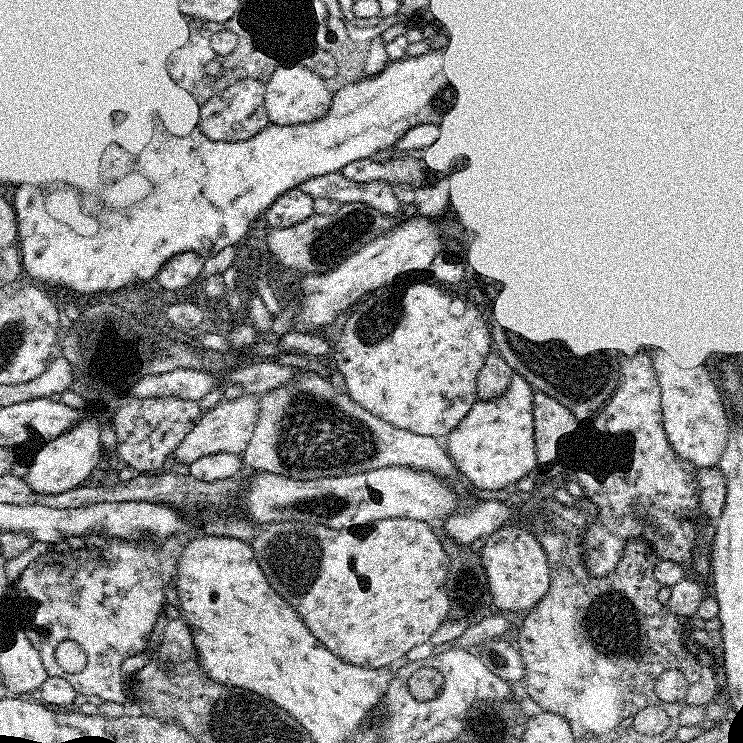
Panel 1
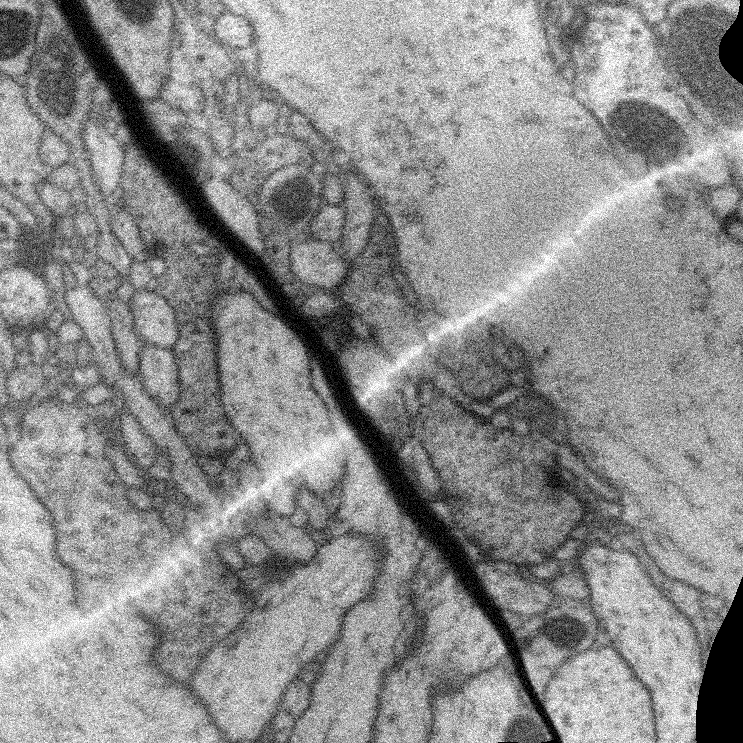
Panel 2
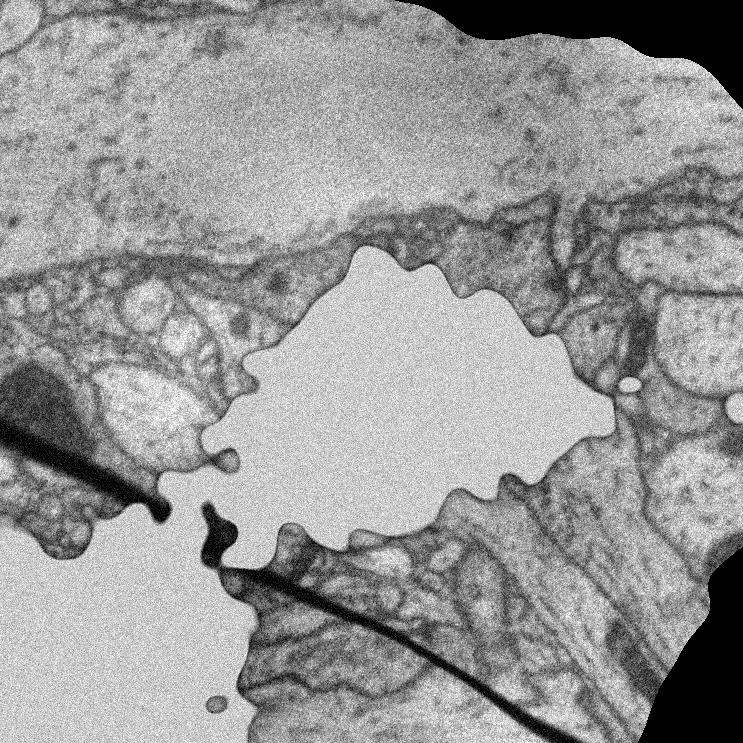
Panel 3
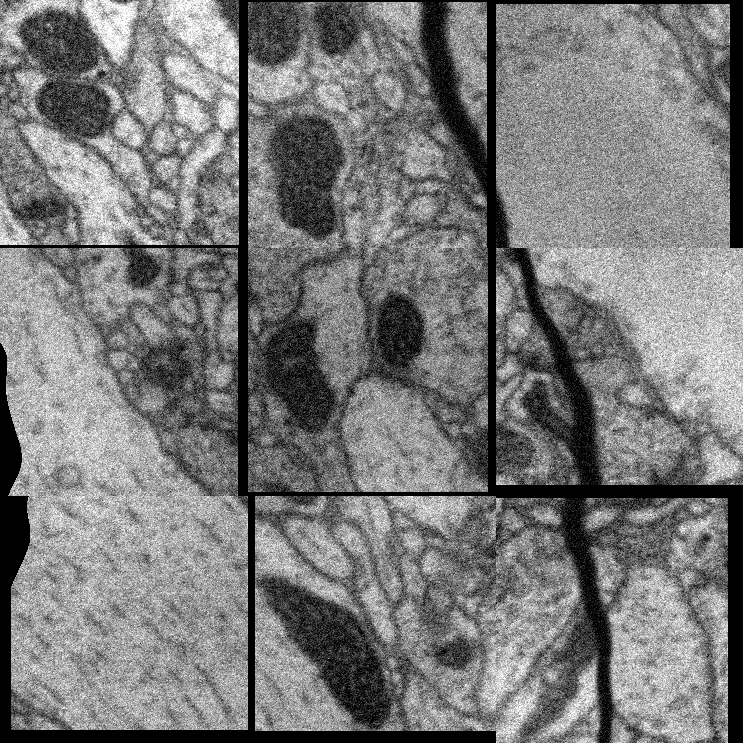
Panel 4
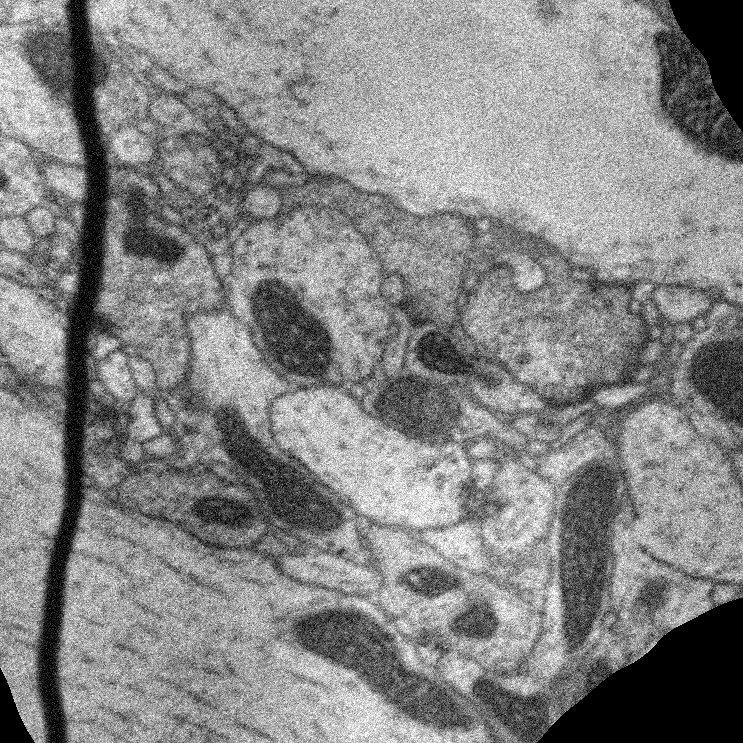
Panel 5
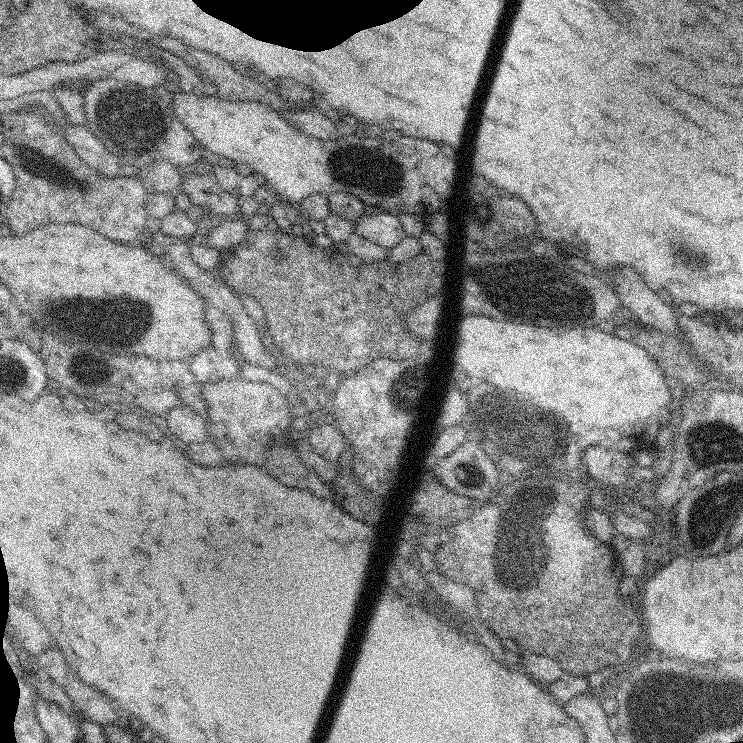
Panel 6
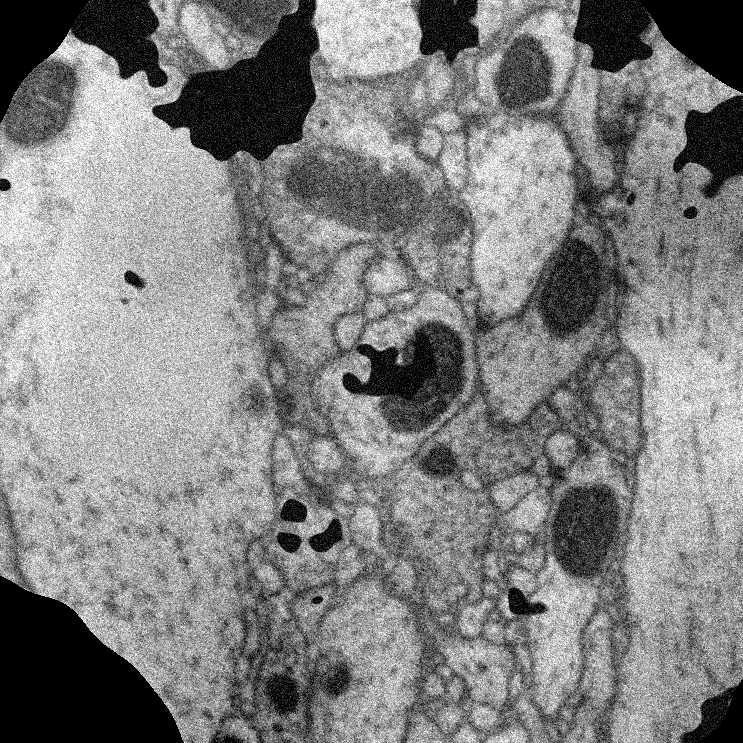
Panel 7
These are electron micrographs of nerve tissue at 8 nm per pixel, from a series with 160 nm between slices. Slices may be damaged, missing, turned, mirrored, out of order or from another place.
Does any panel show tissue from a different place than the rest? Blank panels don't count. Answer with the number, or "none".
1

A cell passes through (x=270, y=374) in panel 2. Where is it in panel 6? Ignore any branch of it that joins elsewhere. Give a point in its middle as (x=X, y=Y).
(x=615, y=394)

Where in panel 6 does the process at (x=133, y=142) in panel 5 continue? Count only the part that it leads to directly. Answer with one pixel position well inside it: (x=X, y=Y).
(x=208, y=367)

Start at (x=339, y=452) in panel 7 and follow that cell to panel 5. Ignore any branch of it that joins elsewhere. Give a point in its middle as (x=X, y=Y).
(x=263, y=202)

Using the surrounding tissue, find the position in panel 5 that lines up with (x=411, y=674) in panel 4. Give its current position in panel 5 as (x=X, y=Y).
(x=430, y=645)

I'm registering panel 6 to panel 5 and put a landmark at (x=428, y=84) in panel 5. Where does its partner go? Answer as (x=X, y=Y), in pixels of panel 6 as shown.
(x=301, y=635)

